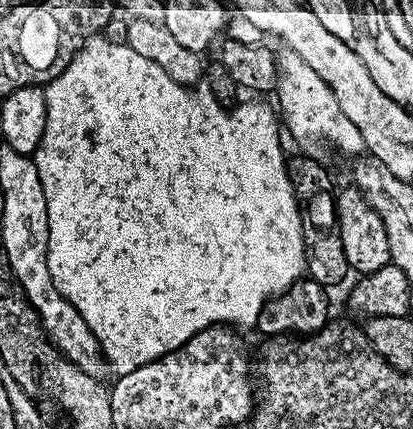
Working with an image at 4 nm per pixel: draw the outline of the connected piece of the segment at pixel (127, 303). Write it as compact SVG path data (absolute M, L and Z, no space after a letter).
M104 35L88 38L72 57L62 75L53 77L44 89L46 127L36 148L34 160L42 191L46 191L46 211L50 223L48 266L54 287L86 319L86 327L98 339L105 362L116 368L117 374L129 373L159 357L180 349L198 331L211 325L255 326L262 307L272 297L286 291L305 276L304 236L300 222L300 205L290 183L286 152L280 146L282 125L278 113L264 99L241 100L232 109L224 109L215 101L208 88L188 88L180 85L162 67L150 63L146 55L138 55L127 43L115 45Z

